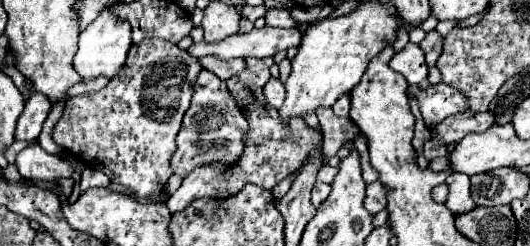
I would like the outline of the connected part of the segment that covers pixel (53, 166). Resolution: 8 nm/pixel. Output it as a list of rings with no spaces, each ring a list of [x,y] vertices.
[[[39,142],[23,148],[17,154],[17,170],[21,174],[21,178],[39,178],[45,182],[51,182],[55,178],[71,178],[75,168],[71,166],[71,162],[47,154]]]

